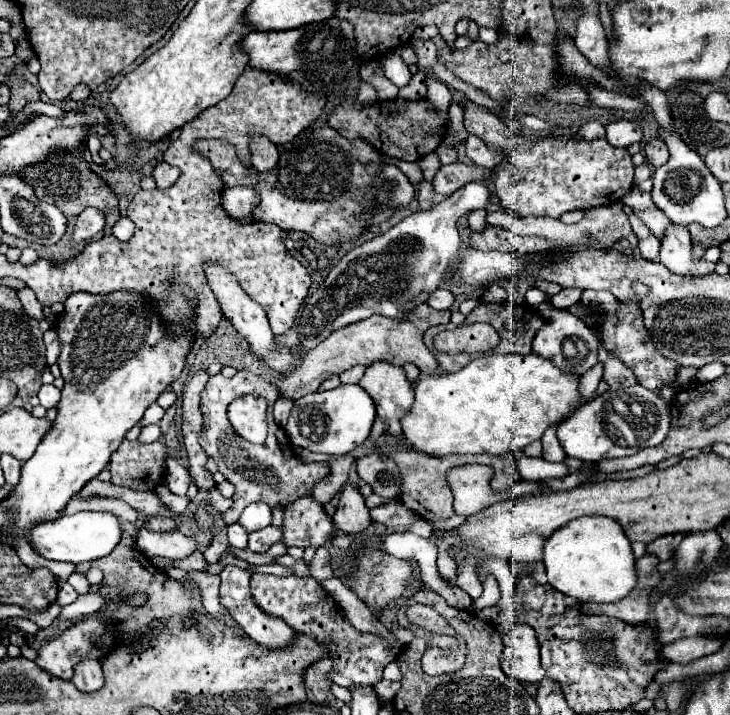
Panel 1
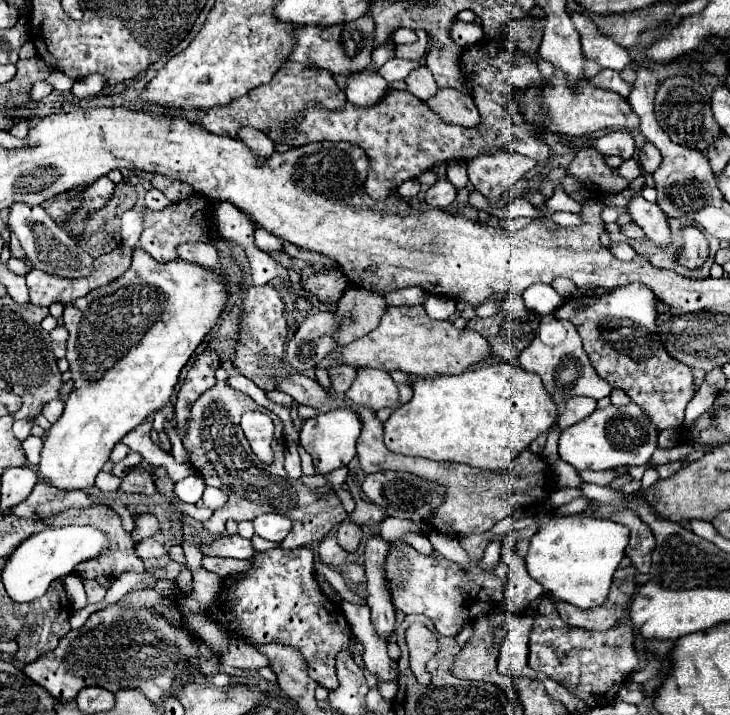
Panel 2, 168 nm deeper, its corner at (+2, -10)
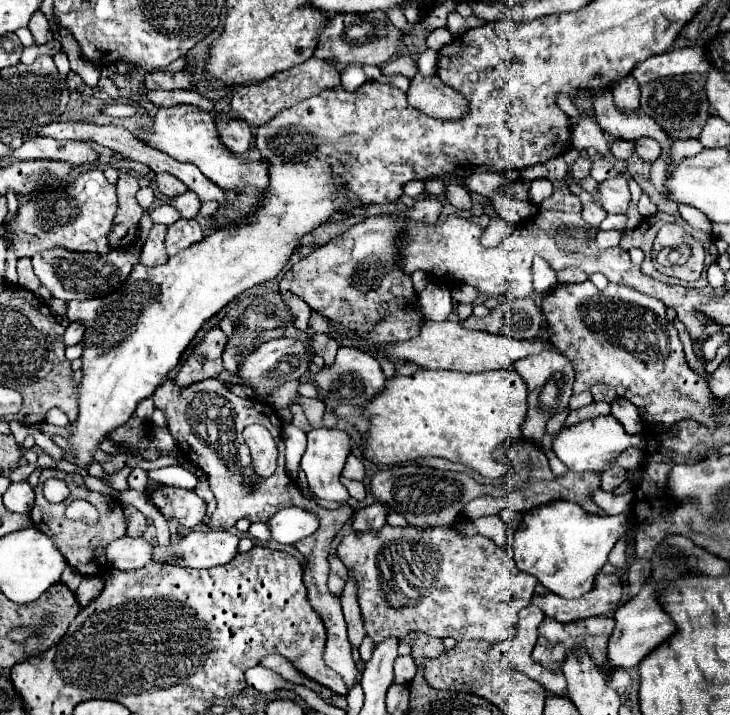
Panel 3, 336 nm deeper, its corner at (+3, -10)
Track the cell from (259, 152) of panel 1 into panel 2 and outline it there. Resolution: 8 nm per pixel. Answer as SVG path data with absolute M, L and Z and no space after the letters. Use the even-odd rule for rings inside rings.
M241 128L239 136L237 136L249 150L257 152L257 158L261 162L265 162L273 152L275 152L275 144L269 136L265 136L263 132L255 130L255 128Z

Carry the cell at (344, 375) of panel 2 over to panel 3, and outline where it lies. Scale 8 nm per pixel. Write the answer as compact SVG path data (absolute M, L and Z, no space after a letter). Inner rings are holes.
M314 334L312 336L312 348L316 354L320 354L324 358L324 364L332 364L340 344L334 342L332 338L328 338L326 334Z

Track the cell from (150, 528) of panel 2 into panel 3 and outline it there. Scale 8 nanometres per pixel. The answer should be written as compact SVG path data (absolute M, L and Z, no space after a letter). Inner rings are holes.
M126 506L124 508L124 516L126 516L126 534L128 536L142 536L144 530L148 528L148 520L144 518L142 512L138 512L134 506Z

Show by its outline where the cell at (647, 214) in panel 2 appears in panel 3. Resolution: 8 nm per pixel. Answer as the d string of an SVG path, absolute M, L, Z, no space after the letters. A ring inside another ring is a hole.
M614 176L596 186L594 202L612 214L626 214L630 202L630 190L626 176Z

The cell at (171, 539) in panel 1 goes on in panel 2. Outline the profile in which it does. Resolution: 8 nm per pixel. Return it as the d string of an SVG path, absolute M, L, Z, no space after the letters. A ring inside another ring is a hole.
M153 538L141 540L141 542L137 544L135 552L137 552L137 556L139 556L141 560L159 560L159 558L163 558L163 556L167 554L165 546L163 546L161 542L153 540Z

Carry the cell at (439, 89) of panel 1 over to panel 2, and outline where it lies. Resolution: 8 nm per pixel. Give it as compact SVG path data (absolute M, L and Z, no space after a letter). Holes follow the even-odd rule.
M421 66L421 68L413 70L413 72L405 78L405 82L407 82L407 90L411 90L411 92L413 92L419 100L423 100L423 102L429 100L431 96L435 96L437 90L439 90L427 66Z

